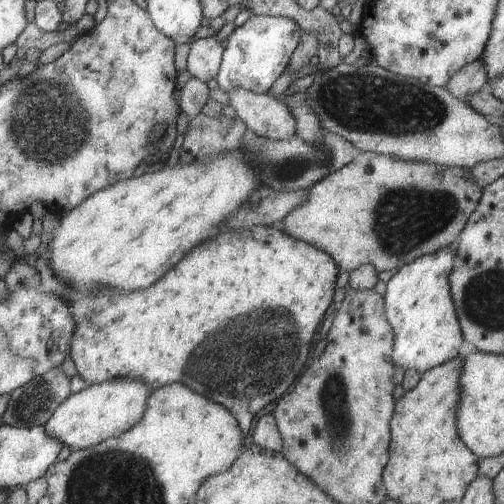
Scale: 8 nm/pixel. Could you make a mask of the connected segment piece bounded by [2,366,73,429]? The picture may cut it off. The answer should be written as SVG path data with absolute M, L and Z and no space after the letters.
M60 366L46 375L34 378L27 386L24 386L12 393L10 408L2 418L4 425L18 426L20 428L32 429L39 425L48 425L48 422L55 417L56 412L64 402L72 395L72 380L66 374L66 370Z

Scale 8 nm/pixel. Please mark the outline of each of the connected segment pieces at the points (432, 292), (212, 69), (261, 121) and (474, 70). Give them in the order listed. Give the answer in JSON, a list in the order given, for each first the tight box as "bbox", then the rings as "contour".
[{"bbox":[384,246,464,374],"contour":[[[456,246],[440,248],[402,266],[388,282],[384,296],[386,320],[394,330],[392,364],[424,374],[460,354],[464,336],[450,294],[448,276],[456,264]]]},{"bbox":[187,36,224,82],"contour":[[[215,36],[195,39],[190,44],[187,71],[202,82],[216,78],[223,60],[224,48]]]},{"bbox":[226,88,296,141],"contour":[[[232,88],[226,94],[228,104],[236,110],[247,129],[257,136],[282,141],[296,133],[295,120],[284,101],[244,88]]]},{"bbox":[445,59,488,101],"contour":[[[477,59],[466,66],[462,66],[460,70],[446,82],[445,90],[448,90],[455,98],[467,101],[468,94],[479,92],[482,86],[488,83],[488,74],[486,68],[482,64],[482,60]]]}]

